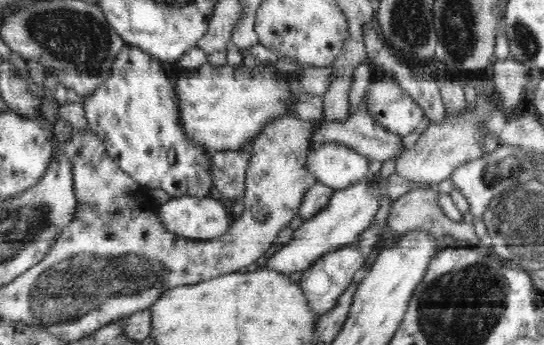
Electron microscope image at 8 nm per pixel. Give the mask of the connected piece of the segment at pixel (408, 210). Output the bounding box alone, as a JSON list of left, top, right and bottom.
[387,188,490,247]

